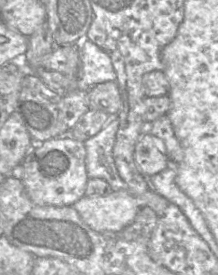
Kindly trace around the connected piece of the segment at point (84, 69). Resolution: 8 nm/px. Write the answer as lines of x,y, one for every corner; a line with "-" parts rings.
87,38
80,42
80,57
78,89
87,91
97,84
116,81
110,56

